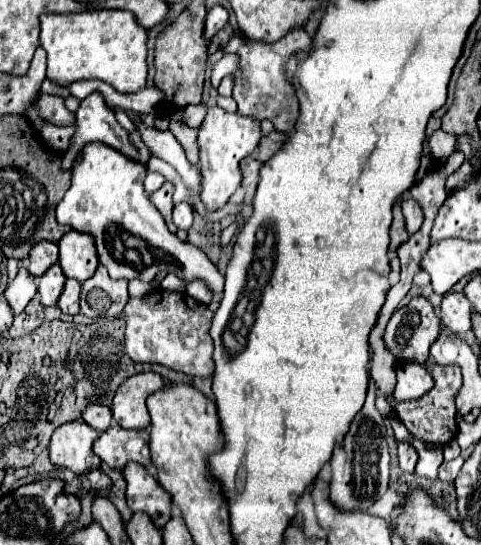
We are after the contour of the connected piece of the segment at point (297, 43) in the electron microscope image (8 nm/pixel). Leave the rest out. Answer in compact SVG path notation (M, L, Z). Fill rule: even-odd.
M303 28L289 30L289 34L285 34L281 40L273 44L253 42L249 38L243 38L241 34L231 34L229 42L225 44L225 54L237 54L239 58L237 70L233 72L233 98L237 102L237 112L243 116L251 116L259 122L271 120L277 132L293 132L299 106L293 88L287 84L287 78L283 78L283 66L293 52L309 50L309 46L311 36Z

